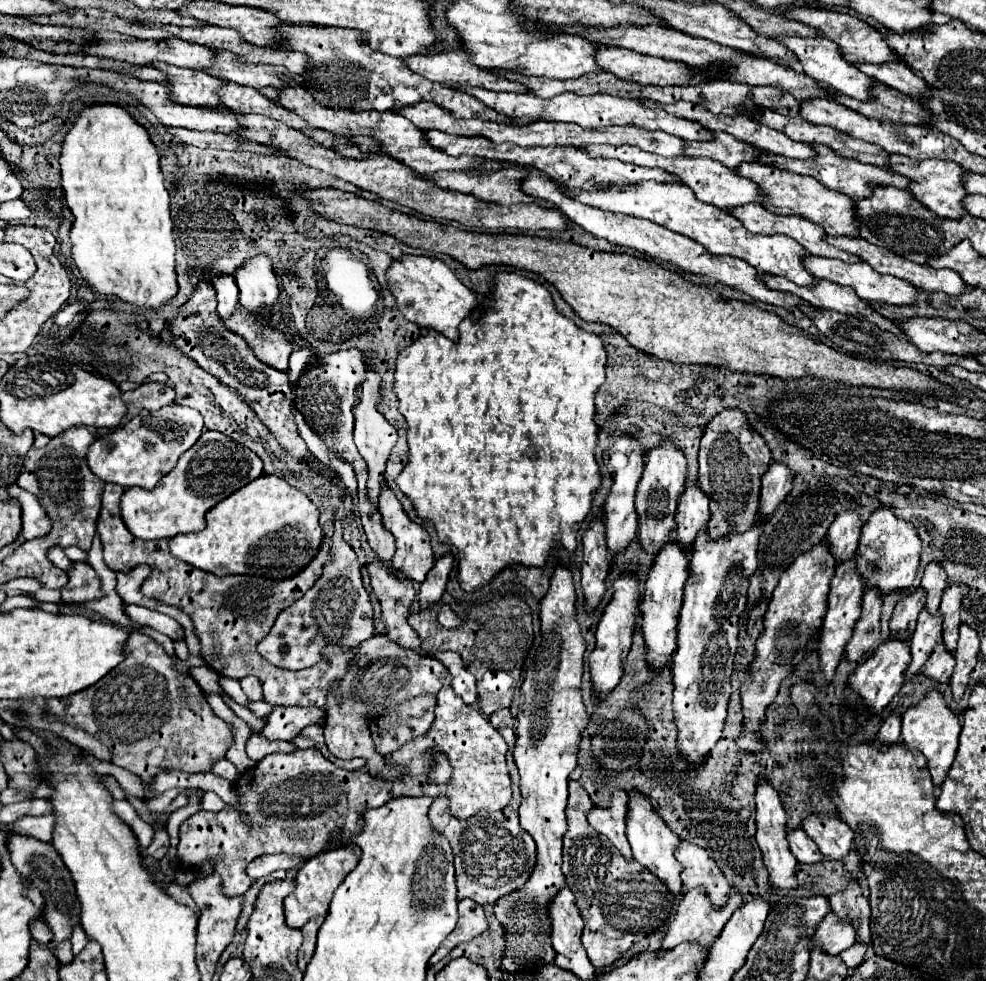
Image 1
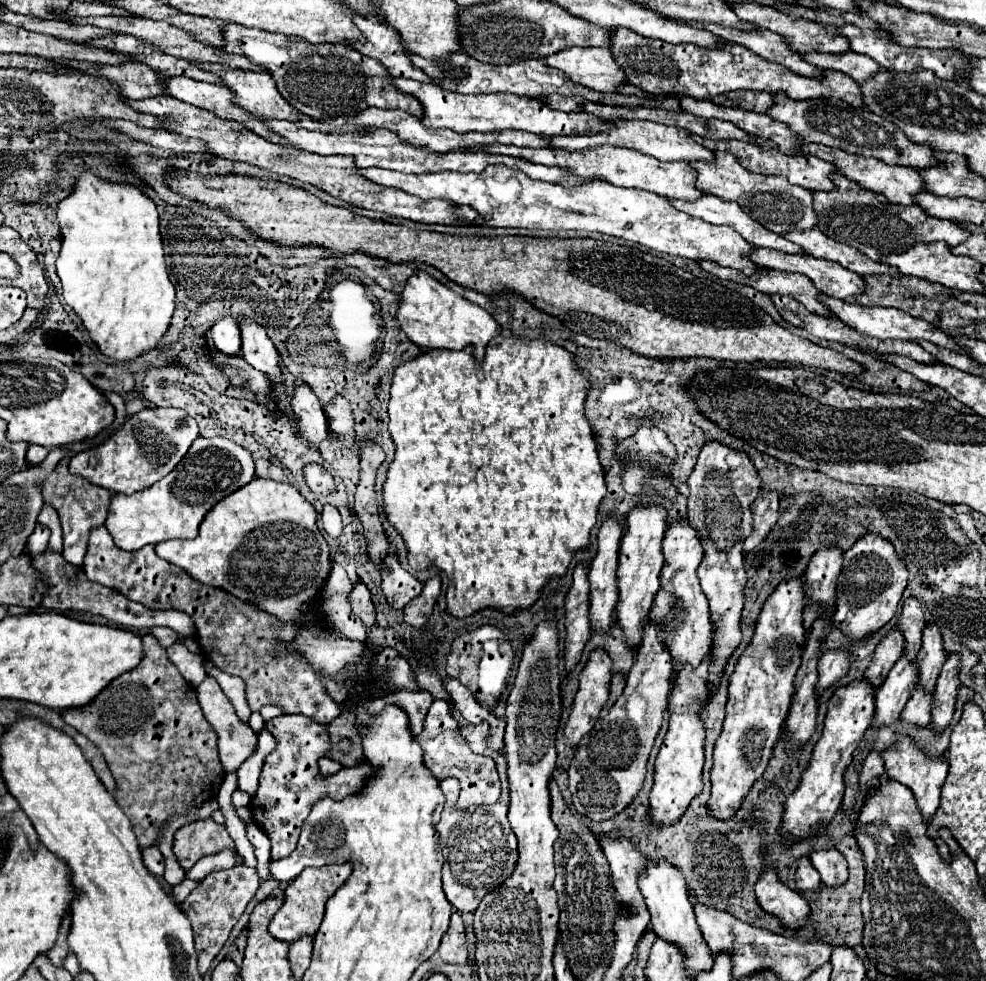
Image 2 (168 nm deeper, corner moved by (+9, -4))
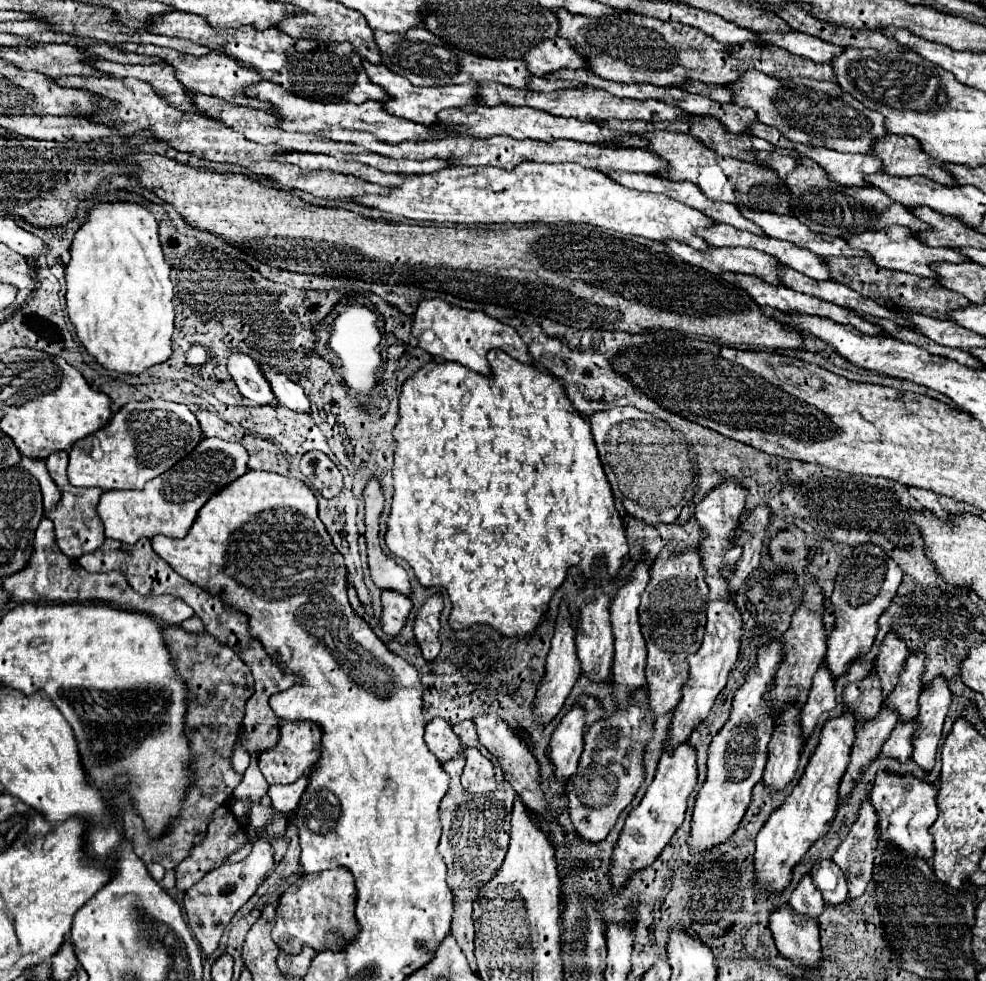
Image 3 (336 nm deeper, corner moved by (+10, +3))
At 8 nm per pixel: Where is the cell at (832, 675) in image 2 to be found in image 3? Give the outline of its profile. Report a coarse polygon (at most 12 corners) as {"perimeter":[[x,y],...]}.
{"perimeter":[[823,663],[801,711],[803,739],[835,707],[833,673]]}

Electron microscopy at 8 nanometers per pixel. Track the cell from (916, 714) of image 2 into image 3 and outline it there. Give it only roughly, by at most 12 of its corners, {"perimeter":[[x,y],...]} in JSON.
{"perimeter":[[915,719],[899,721],[881,755],[907,761],[913,751]]}

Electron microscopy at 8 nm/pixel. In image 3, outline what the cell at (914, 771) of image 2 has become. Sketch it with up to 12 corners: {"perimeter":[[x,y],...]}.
{"perimeter":[[877,771],[879,835],[929,859],[937,785]]}

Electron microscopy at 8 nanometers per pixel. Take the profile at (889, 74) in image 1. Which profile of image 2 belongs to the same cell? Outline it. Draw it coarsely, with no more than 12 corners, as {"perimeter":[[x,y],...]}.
{"perimeter":[[808,52],[802,58],[820,70],[838,70],[858,84],[882,70],[868,56]]}

